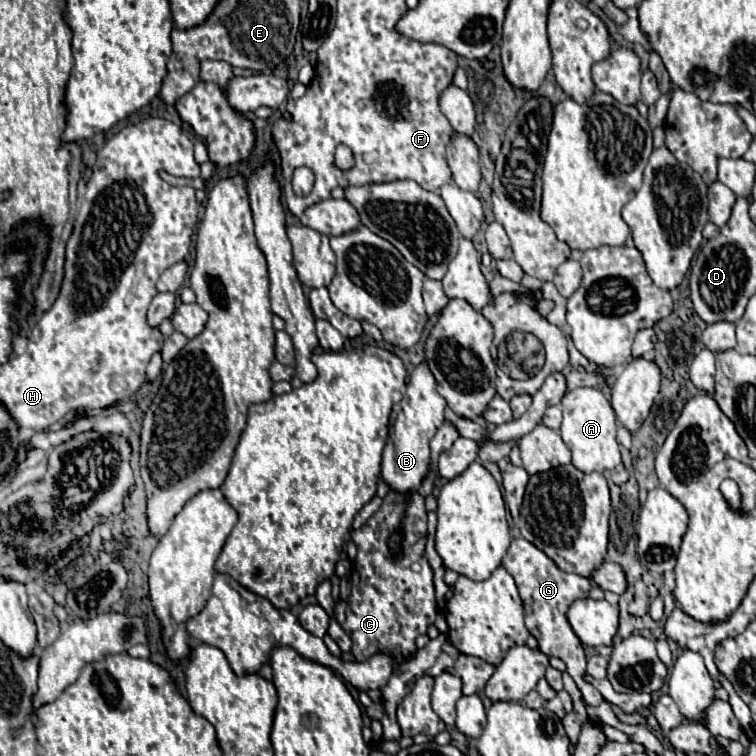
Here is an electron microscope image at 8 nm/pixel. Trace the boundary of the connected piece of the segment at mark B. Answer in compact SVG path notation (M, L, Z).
M424 361L416 365L414 371L410 373L408 387L406 387L402 401L396 403L390 413L390 425L388 425L390 439L388 439L384 459L382 459L382 479L394 491L400 491L400 493L416 491L424 475L428 475L428 465L430 465L428 443L434 437L436 429L444 423L444 409L446 409L446 401L436 391L436 381L428 369L428 363Z

